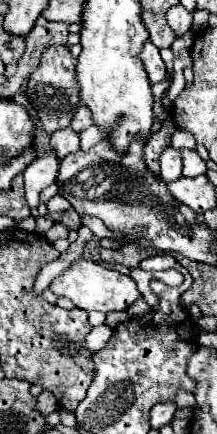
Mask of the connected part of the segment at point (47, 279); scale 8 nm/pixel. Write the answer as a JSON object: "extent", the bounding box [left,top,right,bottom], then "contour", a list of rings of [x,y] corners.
{"extent":[33,227,93,297],"contour":[[[81,227],[81,229],[79,229],[79,239],[77,239],[75,243],[71,243],[69,249],[59,255],[57,261],[45,263],[45,265],[41,267],[41,271],[39,271],[37,279],[35,279],[35,285],[33,285],[33,293],[41,297],[43,291],[47,289],[47,285],[49,285],[59,273],[63,273],[63,271],[83,253],[83,249],[85,249],[85,245],[87,245],[87,241],[89,241],[91,237],[93,237],[93,233],[91,233],[87,227]]]}

